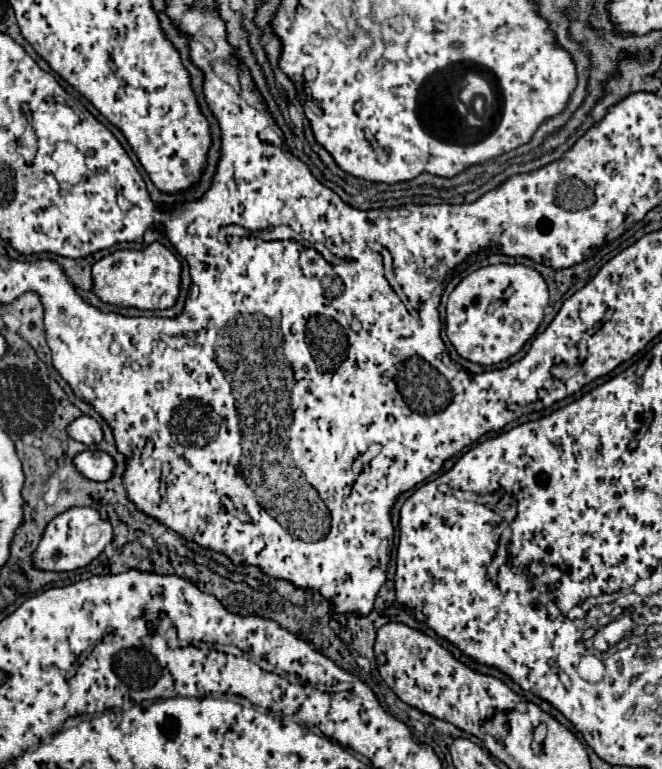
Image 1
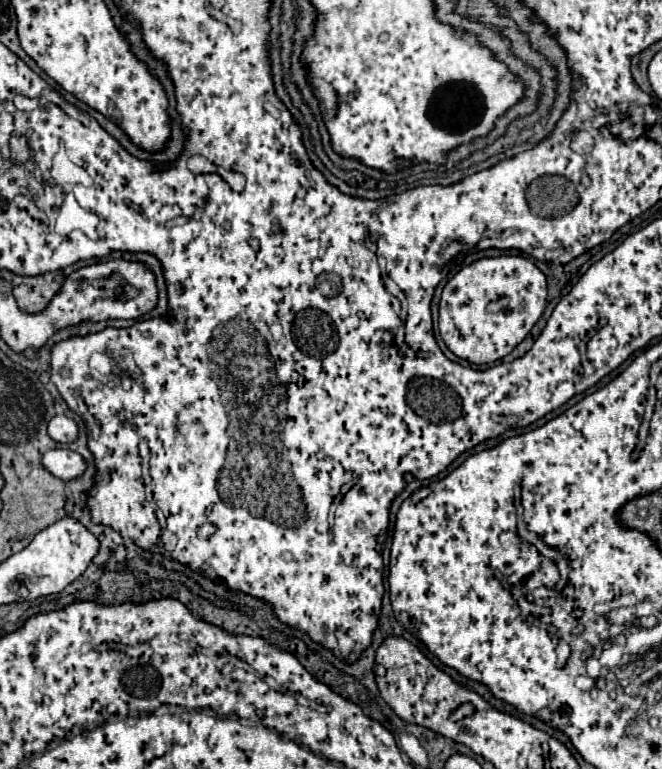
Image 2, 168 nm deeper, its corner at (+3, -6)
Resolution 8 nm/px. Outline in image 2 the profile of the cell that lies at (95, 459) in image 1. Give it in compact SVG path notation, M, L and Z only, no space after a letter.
M56 448L56 450L46 452L42 462L44 462L46 470L60 480L82 478L82 474L88 468L86 460L78 452L72 452L68 448Z

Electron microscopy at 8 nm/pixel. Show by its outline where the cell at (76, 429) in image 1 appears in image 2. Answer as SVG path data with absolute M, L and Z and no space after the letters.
M54 416L48 422L48 434L58 444L70 444L78 438L78 424L66 416Z

